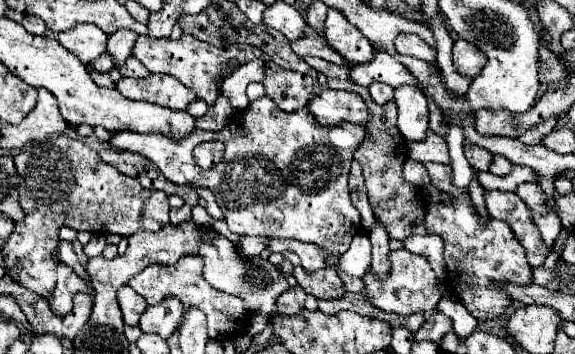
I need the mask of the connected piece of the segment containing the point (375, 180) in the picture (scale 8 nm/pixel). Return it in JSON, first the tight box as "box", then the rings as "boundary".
{"box":[305,57,427,241],"boundary":[[[307,57],[305,61],[313,69],[317,69],[319,73],[323,73],[327,77],[327,85],[331,89],[347,89],[347,91],[359,93],[367,101],[369,111],[373,113],[373,119],[365,125],[369,135],[359,145],[359,149],[355,151],[355,159],[359,161],[359,165],[363,169],[365,187],[367,187],[367,193],[369,193],[373,213],[375,213],[377,219],[381,219],[381,223],[385,225],[389,237],[403,241],[409,235],[427,233],[427,227],[425,227],[425,207],[427,207],[425,195],[423,195],[423,191],[419,187],[411,187],[401,175],[407,153],[405,153],[405,139],[397,129],[397,105],[393,101],[389,101],[385,105],[375,105],[375,101],[369,97],[369,91],[365,87],[357,87],[355,83],[349,81],[349,67],[347,65],[327,63],[327,61],[317,59],[317,57]]]}

